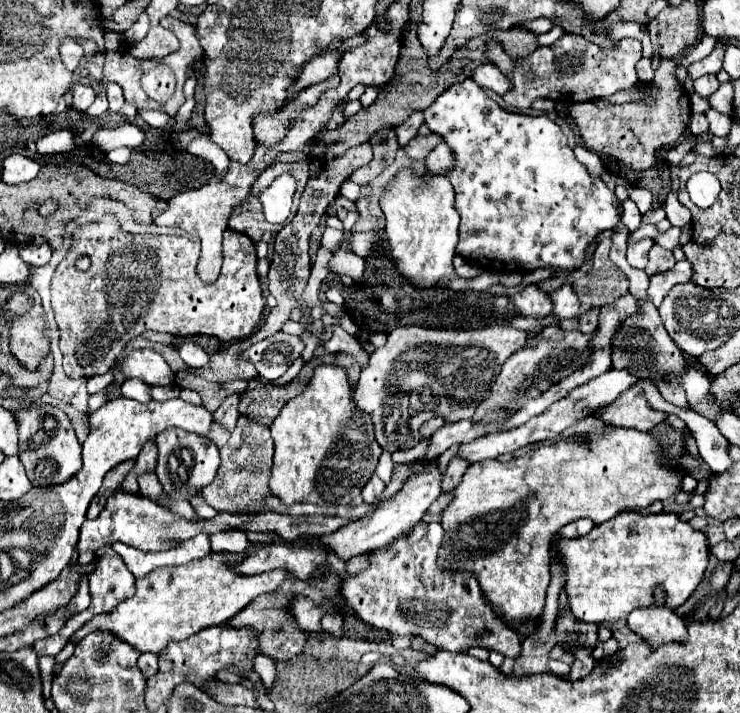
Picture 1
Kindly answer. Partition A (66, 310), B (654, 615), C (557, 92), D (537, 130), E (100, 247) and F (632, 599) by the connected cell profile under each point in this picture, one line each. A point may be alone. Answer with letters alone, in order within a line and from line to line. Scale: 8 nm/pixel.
A E
B
C
D
F

